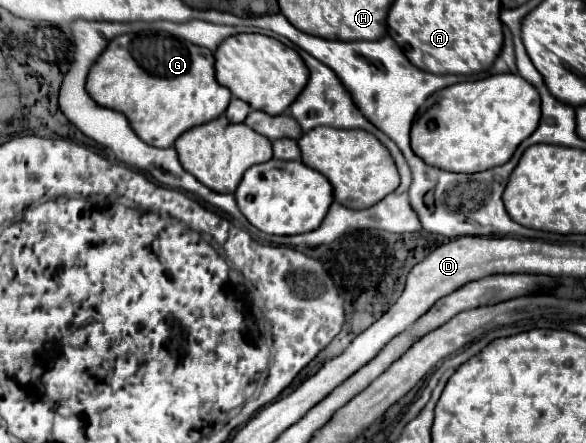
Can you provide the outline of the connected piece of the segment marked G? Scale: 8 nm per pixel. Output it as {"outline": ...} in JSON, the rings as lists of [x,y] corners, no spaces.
{"outline":[[[139,32],[113,38],[89,70],[89,96],[127,116],[137,136],[155,148],[171,148],[193,126],[221,116],[231,92],[215,80],[215,56],[211,50],[165,32]]]}

